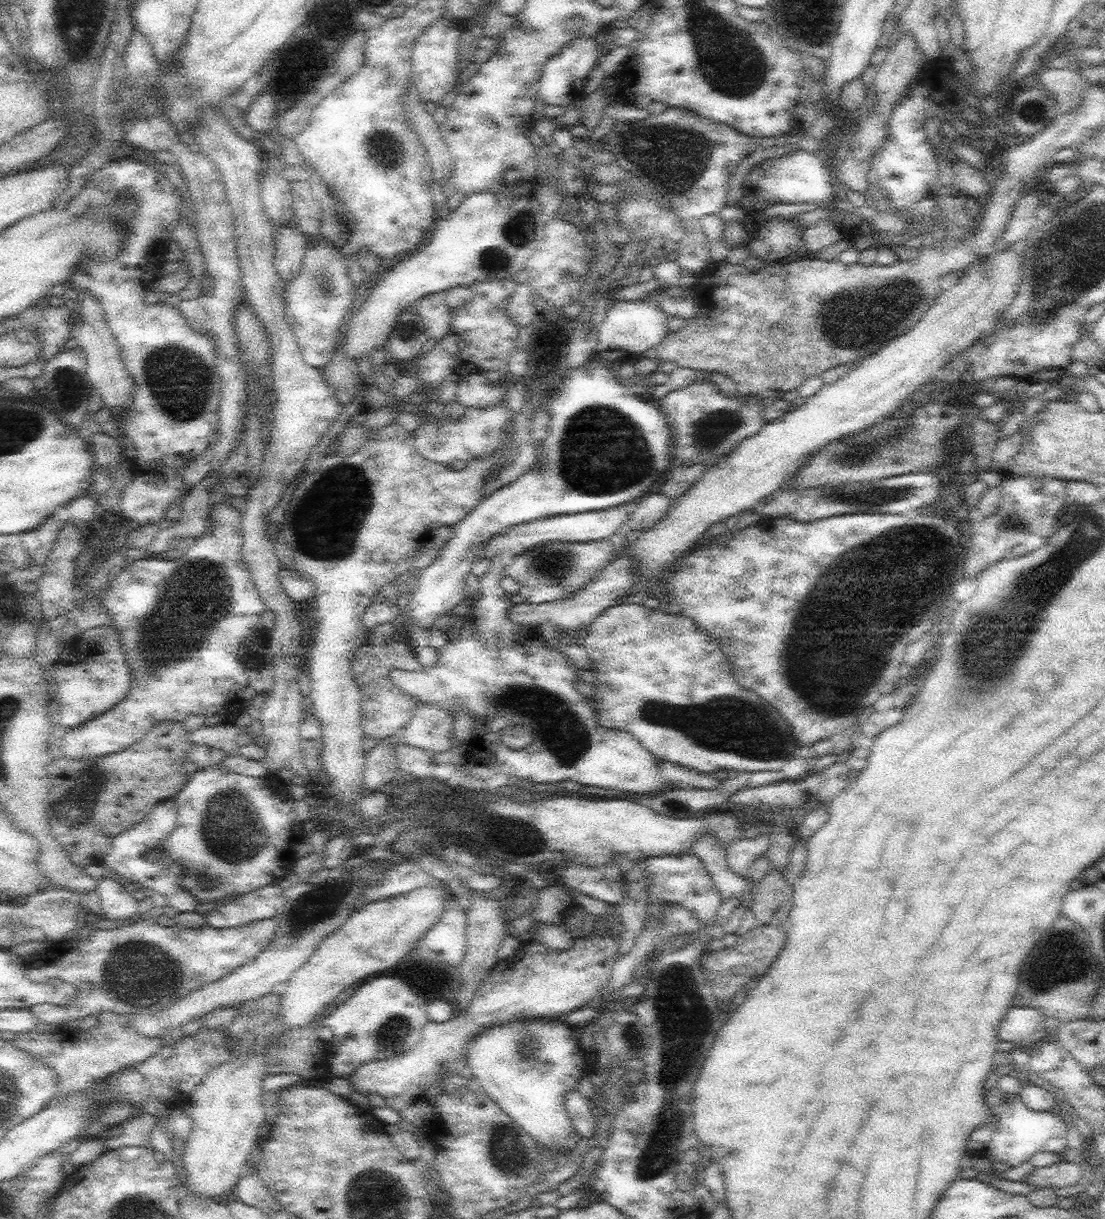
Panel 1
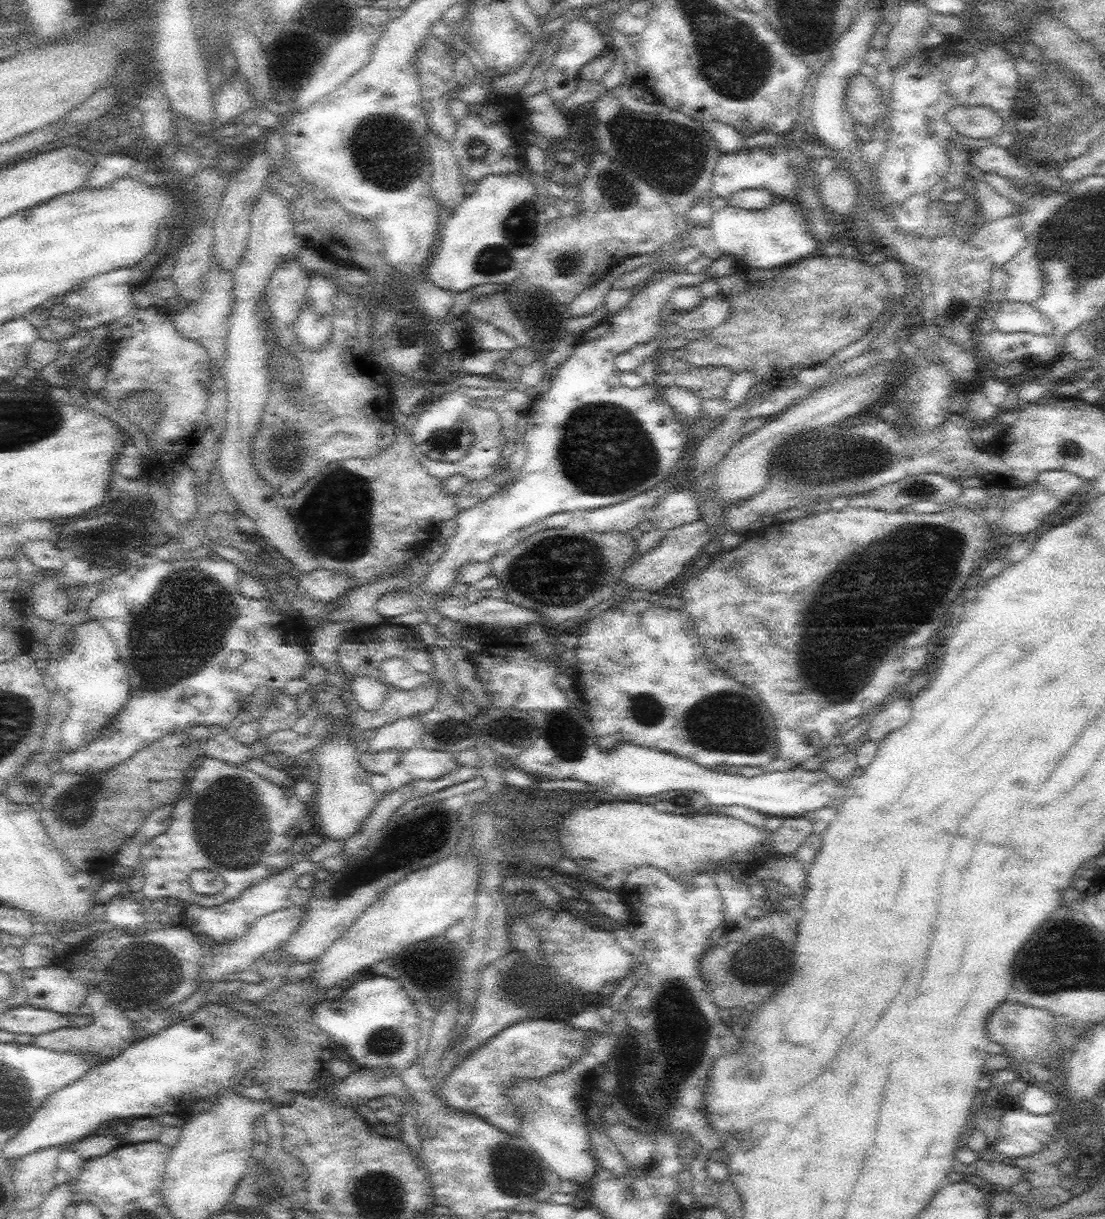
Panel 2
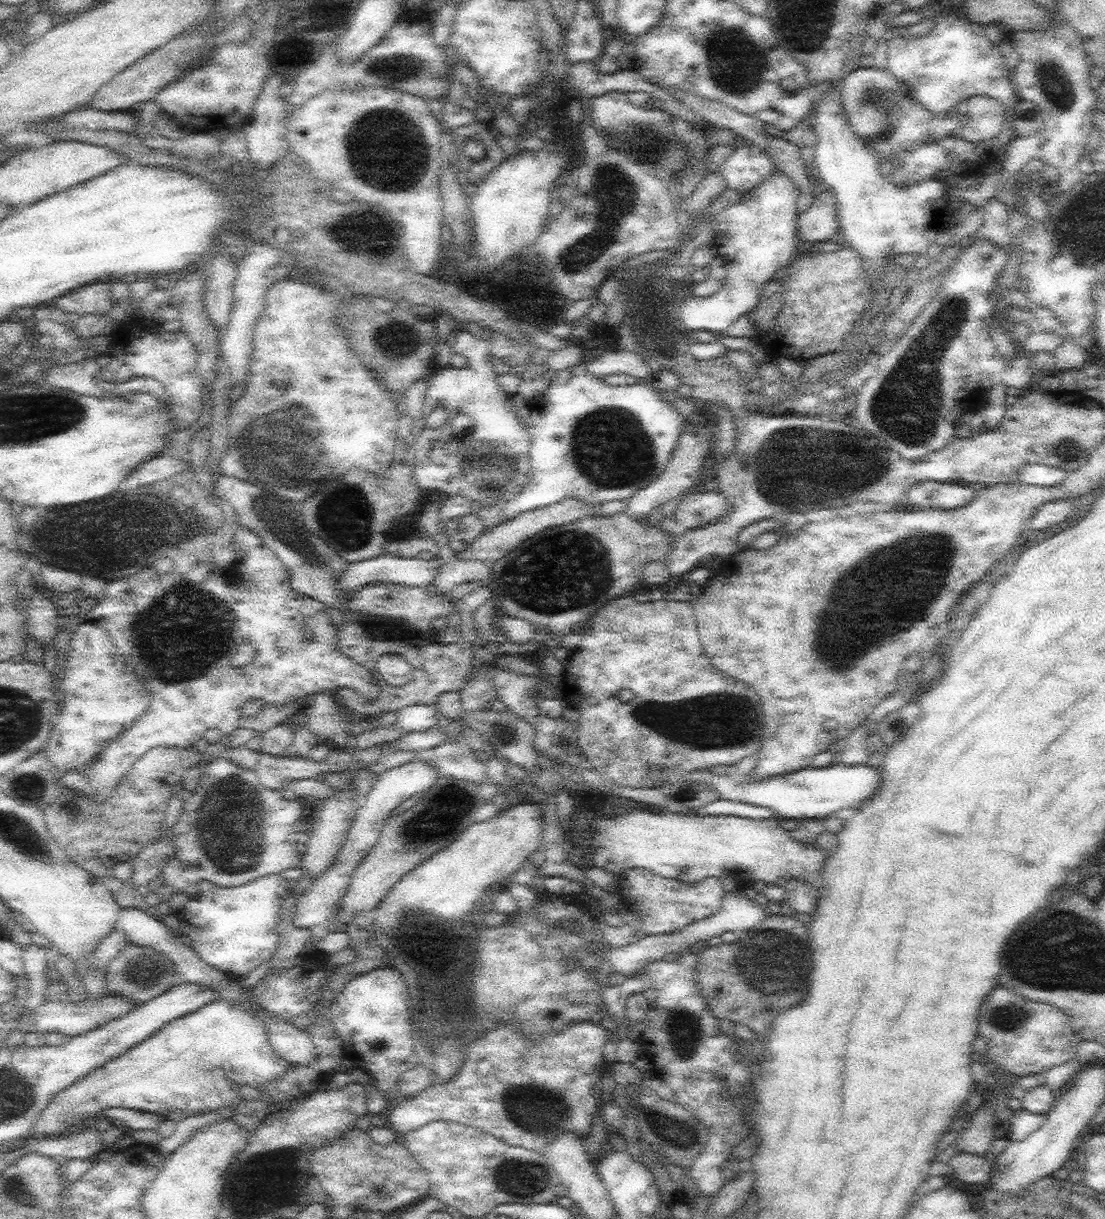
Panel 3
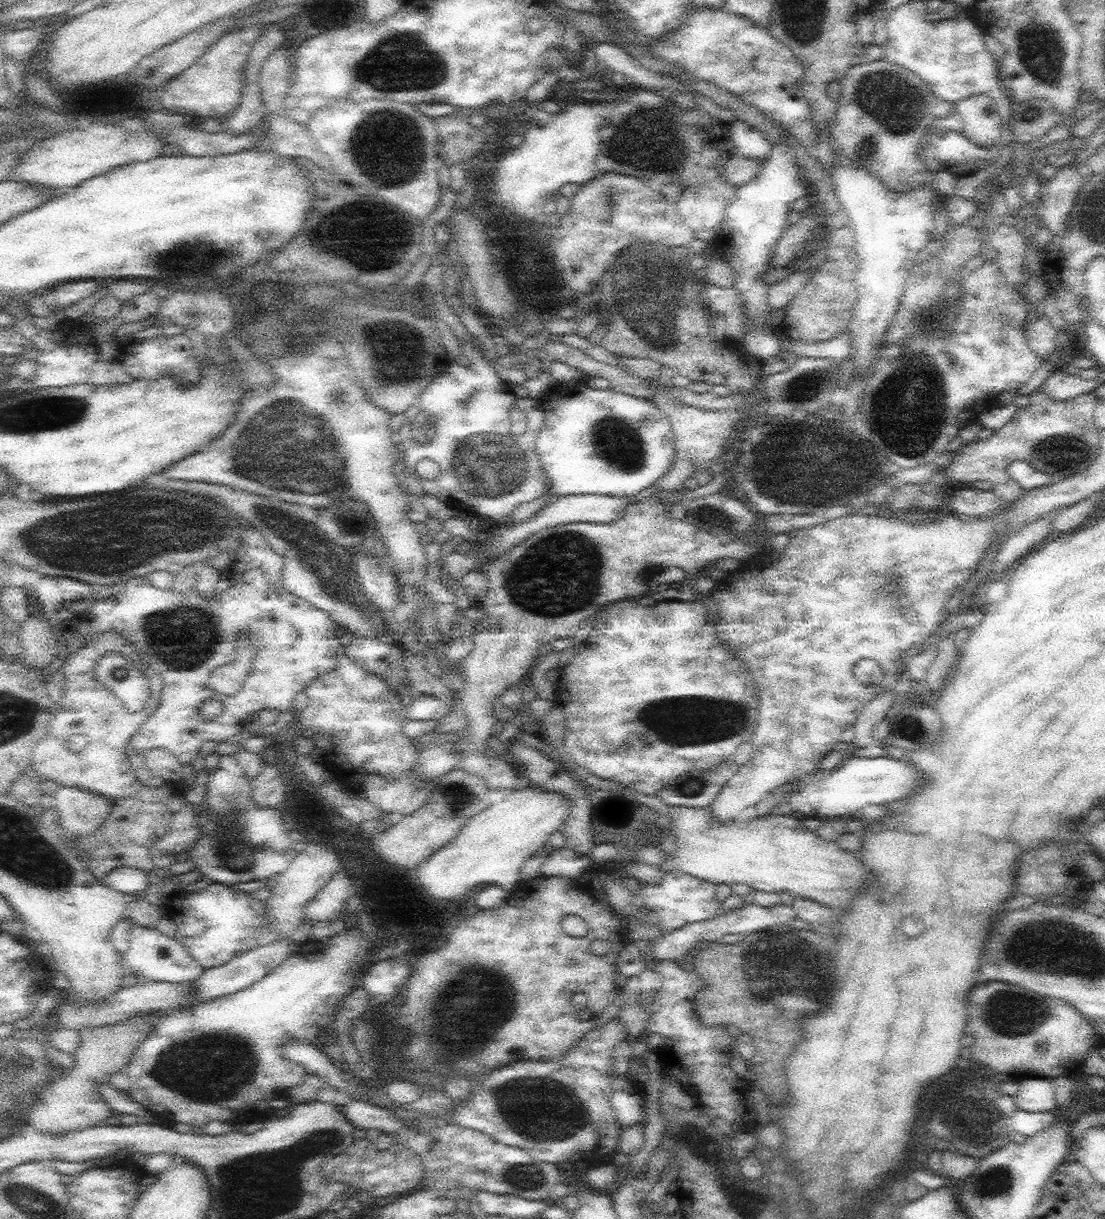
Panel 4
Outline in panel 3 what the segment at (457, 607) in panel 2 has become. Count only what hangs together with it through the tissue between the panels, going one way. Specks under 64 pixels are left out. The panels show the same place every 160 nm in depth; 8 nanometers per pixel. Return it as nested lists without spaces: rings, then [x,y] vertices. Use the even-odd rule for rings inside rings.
[[[371,582],[363,586],[355,597],[346,598],[343,603],[345,608],[350,608],[353,612],[361,612],[363,616],[367,614],[390,617],[390,619],[406,619],[414,625],[414,628],[425,631],[432,629],[432,620],[436,618],[446,618],[456,611],[456,605],[452,601],[450,593],[440,594],[435,590],[434,583],[428,586],[406,586],[405,584],[392,584],[387,582]]]

